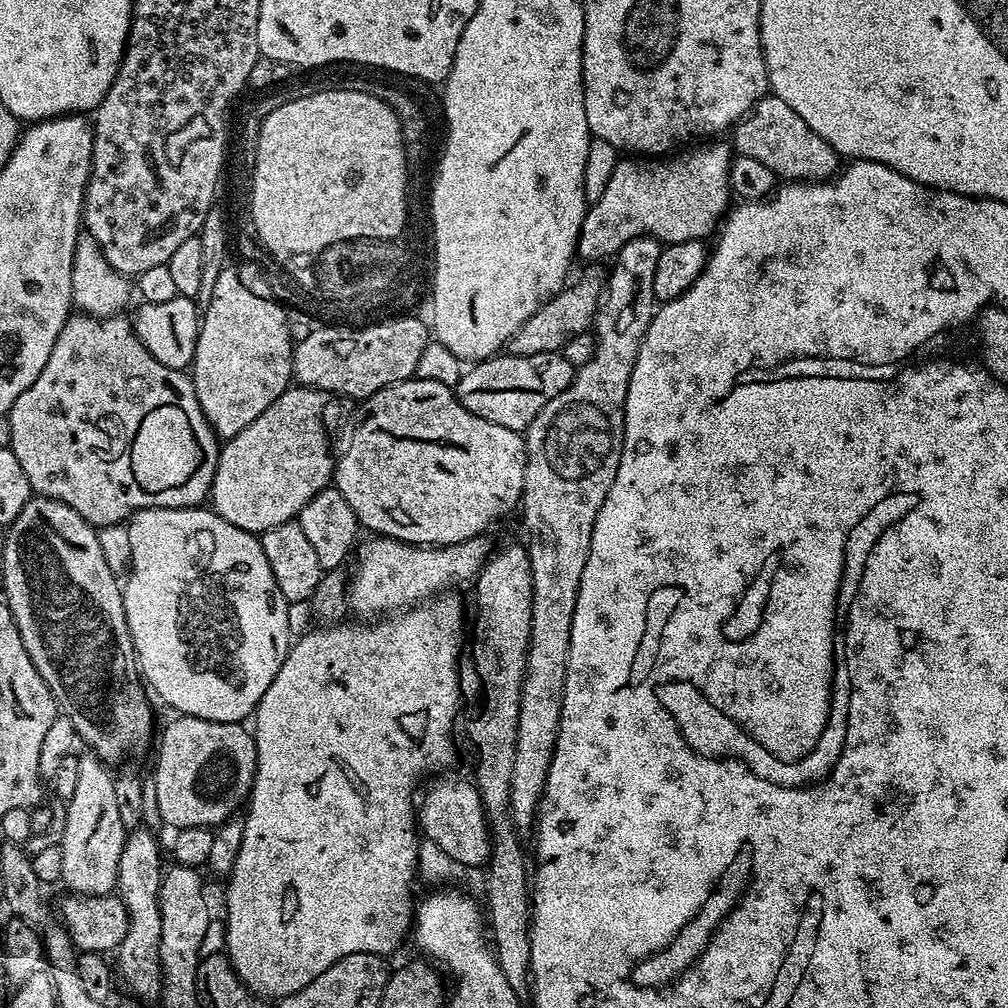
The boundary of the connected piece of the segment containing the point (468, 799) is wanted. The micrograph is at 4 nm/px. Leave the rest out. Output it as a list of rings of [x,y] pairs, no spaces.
[[[464,780],[431,781],[432,789],[418,804],[418,828],[427,839],[434,841],[454,862],[462,862],[471,868],[487,865],[492,850],[492,838],[488,831],[488,819],[484,804],[475,787]]]

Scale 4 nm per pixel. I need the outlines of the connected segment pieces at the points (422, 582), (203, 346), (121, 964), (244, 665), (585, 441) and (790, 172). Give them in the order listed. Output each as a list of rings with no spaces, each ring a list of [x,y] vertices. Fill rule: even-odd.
[[[373,535],[368,539],[372,540],[355,549],[356,569],[351,569],[348,582],[348,607],[360,618],[396,614],[451,589],[448,587],[458,580],[471,581],[494,551],[487,535],[443,546],[404,544],[389,536]]]
[[[225,266],[222,274],[218,274],[218,282],[214,282],[214,294],[210,294],[210,302],[202,312],[190,375],[204,416],[221,441],[234,438],[234,434],[246,430],[246,426],[250,426],[250,422],[254,422],[254,418],[258,418],[258,414],[262,414],[266,406],[270,406],[270,402],[277,400],[294,380],[294,336],[292,340],[291,334],[288,333],[285,309],[275,299],[264,296],[259,296],[254,289],[247,288],[243,278],[232,266]]]
[[[141,826],[131,829],[125,835],[122,854],[118,862],[118,878],[115,891],[128,911],[126,938],[115,949],[114,968],[124,979],[124,984],[136,996],[156,996],[162,992],[160,974],[160,939],[162,938],[162,918],[160,917],[160,848],[157,835]]]
[[[211,507],[194,508],[143,508],[135,512],[126,524],[130,534],[131,564],[127,575],[122,580],[124,593],[124,613],[128,623],[128,633],[132,635],[132,649],[136,651],[138,671],[153,693],[157,692],[177,713],[186,716],[197,716],[214,722],[230,722],[239,724],[247,721],[255,713],[258,702],[266,690],[270,690],[270,682],[278,674],[282,662],[288,656],[290,639],[288,640],[288,611],[290,605],[284,599],[282,590],[278,590],[278,582],[274,582],[274,570],[270,570],[270,562],[266,562],[266,554],[260,545],[260,536],[242,530],[238,526],[230,526],[226,518],[213,512]]]
[[[636,236],[630,242],[626,242],[620,247],[620,251],[614,257],[616,265],[612,268],[612,273],[607,273],[606,287],[604,295],[600,297],[600,305],[596,311],[594,321],[594,339],[595,348],[593,356],[585,365],[575,369],[572,385],[562,394],[558,394],[533,420],[528,423],[526,431],[523,433],[524,445],[526,445],[526,478],[524,479],[524,494],[522,497],[522,512],[524,508],[524,528],[528,531],[528,540],[526,547],[528,549],[528,561],[532,571],[532,625],[530,626],[530,642],[528,643],[528,657],[526,658],[526,670],[524,671],[524,681],[520,691],[520,709],[518,710],[518,730],[516,731],[516,749],[514,750],[514,770],[510,770],[510,806],[508,811],[512,813],[512,823],[517,829],[531,829],[538,820],[538,805],[542,794],[544,793],[544,783],[548,777],[548,770],[554,746],[558,738],[560,729],[560,715],[562,714],[562,694],[564,693],[564,683],[566,682],[566,662],[570,654],[570,626],[574,622],[574,606],[578,602],[578,590],[582,582],[582,570],[586,570],[586,558],[590,554],[590,538],[594,530],[594,522],[598,510],[602,510],[602,502],[606,502],[606,494],[610,494],[610,486],[614,482],[614,474],[618,474],[618,466],[622,458],[624,449],[624,403],[626,402],[626,390],[630,386],[630,374],[634,370],[634,362],[638,358],[638,350],[644,341],[646,330],[650,326],[652,317],[656,315],[658,301],[654,294],[654,270],[658,266],[658,258],[662,251],[662,245],[659,240],[653,240],[650,236]]]
[[[766,95],[751,112],[739,120],[730,132],[730,143],[739,155],[758,158],[762,166],[770,166],[770,170],[780,178],[787,178],[792,182],[819,182],[836,175],[842,167],[842,157],[835,152],[793,108],[786,106],[782,98]],[[732,136],[732,137],[731,137]]]

